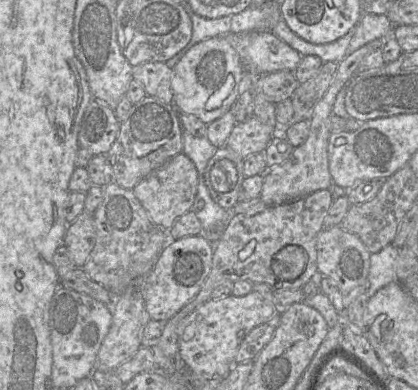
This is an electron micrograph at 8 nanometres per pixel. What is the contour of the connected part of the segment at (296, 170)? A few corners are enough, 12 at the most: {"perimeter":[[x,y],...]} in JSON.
{"perimeter":[[374,40],[339,62],[309,120],[309,136],[269,167],[260,198],[275,206],[332,185],[328,121],[337,94]]}

